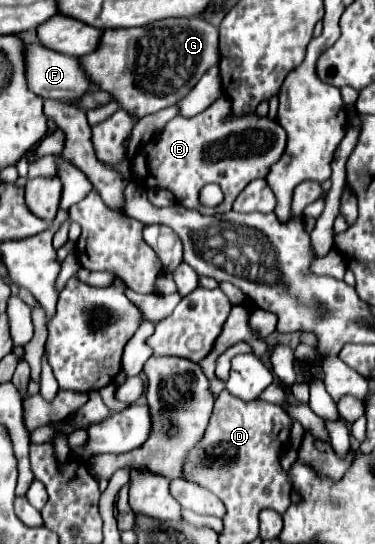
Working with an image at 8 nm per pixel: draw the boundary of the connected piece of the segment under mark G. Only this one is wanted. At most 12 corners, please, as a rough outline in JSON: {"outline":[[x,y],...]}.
{"outline":[[200,17],[104,29],[78,57],[136,121],[220,59]]}

